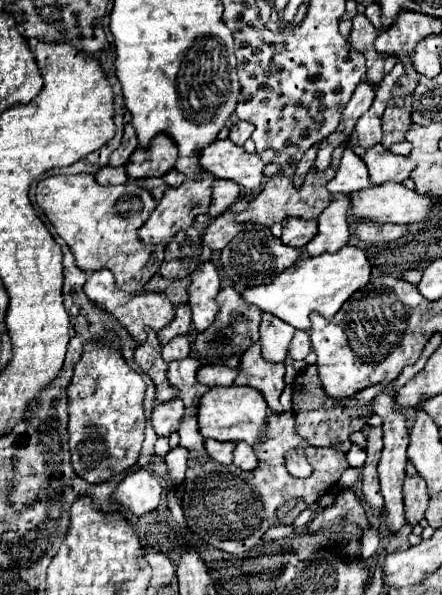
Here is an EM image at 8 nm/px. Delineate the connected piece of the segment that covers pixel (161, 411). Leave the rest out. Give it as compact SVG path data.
M180 397L156 405L152 411L152 425L156 435L170 435L172 431L176 431L182 417L184 417L184 403L180 401Z

